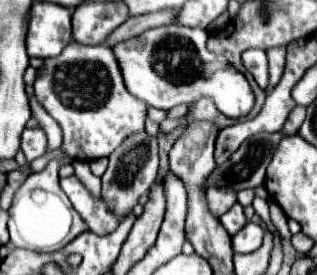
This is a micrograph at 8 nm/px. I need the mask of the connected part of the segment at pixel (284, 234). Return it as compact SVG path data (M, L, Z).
M269 199L268 204L269 204L270 219L274 224L275 228L277 229L277 231L280 232L279 234L281 238L290 240L292 234L290 233L287 225L288 221L287 216L274 200Z

